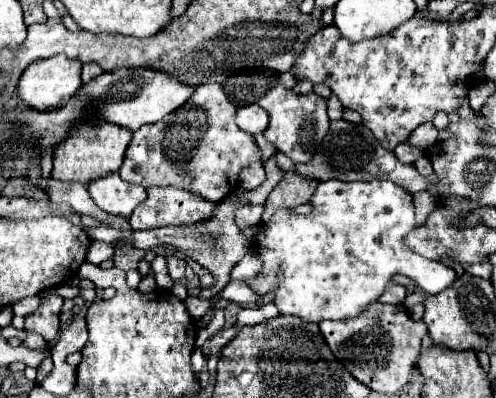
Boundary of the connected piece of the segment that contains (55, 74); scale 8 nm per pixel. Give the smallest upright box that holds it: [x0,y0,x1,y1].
[19,56,81,110]

